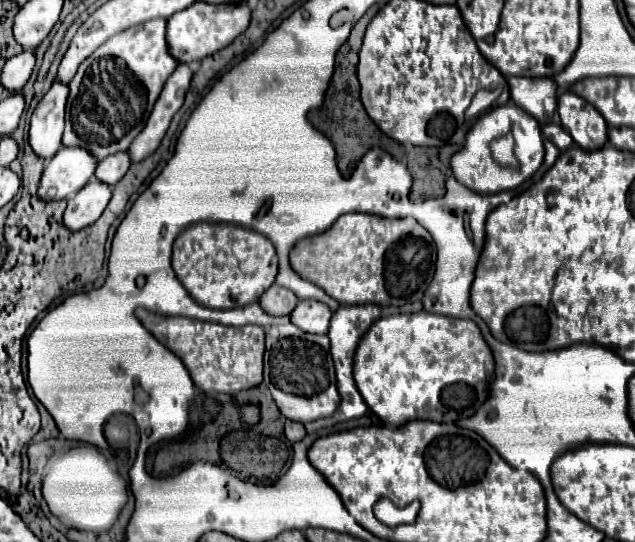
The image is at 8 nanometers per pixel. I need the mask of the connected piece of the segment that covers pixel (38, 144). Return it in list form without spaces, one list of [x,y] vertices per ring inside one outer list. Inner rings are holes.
[[[54,81],[50,91],[42,97],[38,107],[32,113],[28,141],[36,155],[52,159],[62,147],[62,131],[68,103],[68,83]]]

